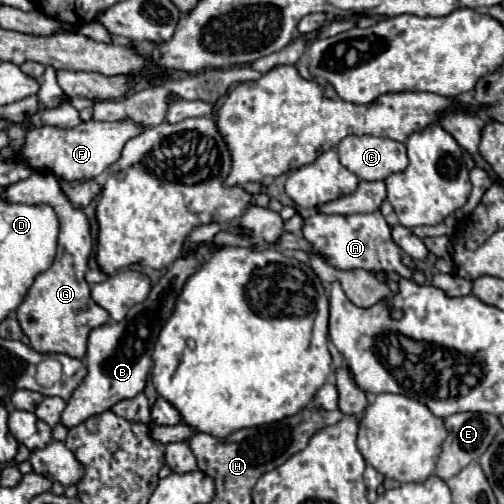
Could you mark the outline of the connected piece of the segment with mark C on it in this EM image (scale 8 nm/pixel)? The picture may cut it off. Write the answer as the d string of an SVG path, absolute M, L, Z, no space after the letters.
M348 135L340 141L338 145L338 155L340 155L340 163L352 171L354 175L358 175L364 181L384 181L388 175L404 171L408 167L408 157L406 157L406 145L394 139L386 139L386 137L374 137L374 135Z

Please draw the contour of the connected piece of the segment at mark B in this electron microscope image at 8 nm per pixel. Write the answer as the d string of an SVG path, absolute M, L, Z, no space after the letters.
M200 247L198 251L192 251L184 259L182 257L176 259L172 263L172 267L160 277L160 281L152 287L146 301L134 305L124 321L102 325L90 333L88 353L86 353L86 371L88 373L86 373L84 381L80 383L80 387L72 393L68 405L62 413L60 425L64 425L66 429L76 427L76 425L84 423L86 419L90 419L90 415L100 415L100 413L112 409L116 403L120 403L124 399L132 399L144 391L146 377L154 365L152 351L154 351L158 333L160 333L162 325L166 323L166 317L170 317L170 309L174 309L174 301L176 301L178 293L182 291L186 277L190 277L190 273L194 273L194 269L198 269L202 255L206 255L206 253L210 253L210 249Z

